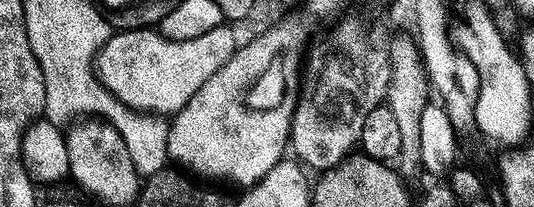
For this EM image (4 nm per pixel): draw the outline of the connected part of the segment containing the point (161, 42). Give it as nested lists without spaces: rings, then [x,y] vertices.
[[[221,26],[182,41],[170,41],[152,28],[117,31],[100,48],[94,61],[94,71],[108,93],[115,96],[123,107],[137,114],[159,114],[168,118],[182,111],[186,102],[190,102],[202,85],[236,53],[238,39],[228,28],[231,27]]]

